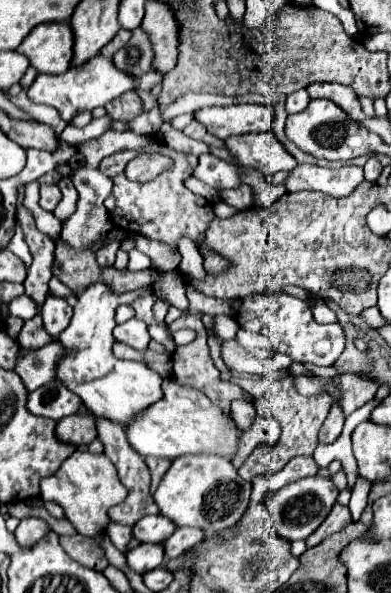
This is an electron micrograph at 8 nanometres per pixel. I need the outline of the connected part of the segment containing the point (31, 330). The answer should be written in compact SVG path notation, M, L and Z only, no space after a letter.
M40 315L32 317L30 321L26 321L24 327L22 327L22 331L20 331L20 335L18 335L18 343L20 343L20 347L24 347L24 349L28 349L28 351L32 351L32 349L40 349L40 347L48 345L50 341L54 341L54 339L46 333Z

